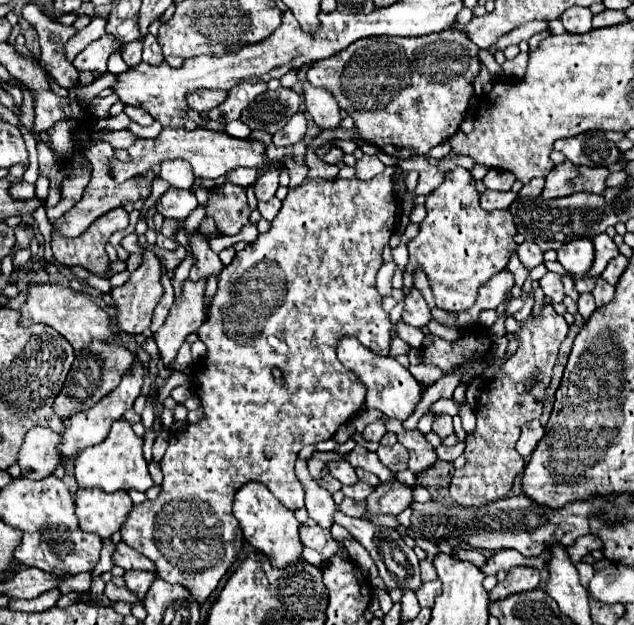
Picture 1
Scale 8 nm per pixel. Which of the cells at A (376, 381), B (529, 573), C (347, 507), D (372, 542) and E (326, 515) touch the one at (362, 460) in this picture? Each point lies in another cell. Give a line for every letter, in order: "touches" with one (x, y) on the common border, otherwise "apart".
A: apart
B: apart
C: apart
D: apart
E: apart

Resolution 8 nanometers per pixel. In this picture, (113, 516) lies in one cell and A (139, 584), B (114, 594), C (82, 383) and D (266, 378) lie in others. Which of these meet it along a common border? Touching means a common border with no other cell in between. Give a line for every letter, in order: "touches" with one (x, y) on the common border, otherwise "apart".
A: apart
B: apart
C: apart
D: touches (126, 517)

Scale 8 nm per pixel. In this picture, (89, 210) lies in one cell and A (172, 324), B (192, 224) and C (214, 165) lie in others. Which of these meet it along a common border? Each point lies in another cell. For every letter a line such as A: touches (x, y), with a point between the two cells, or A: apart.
A: apart
B: apart
C: touches (125, 180)

